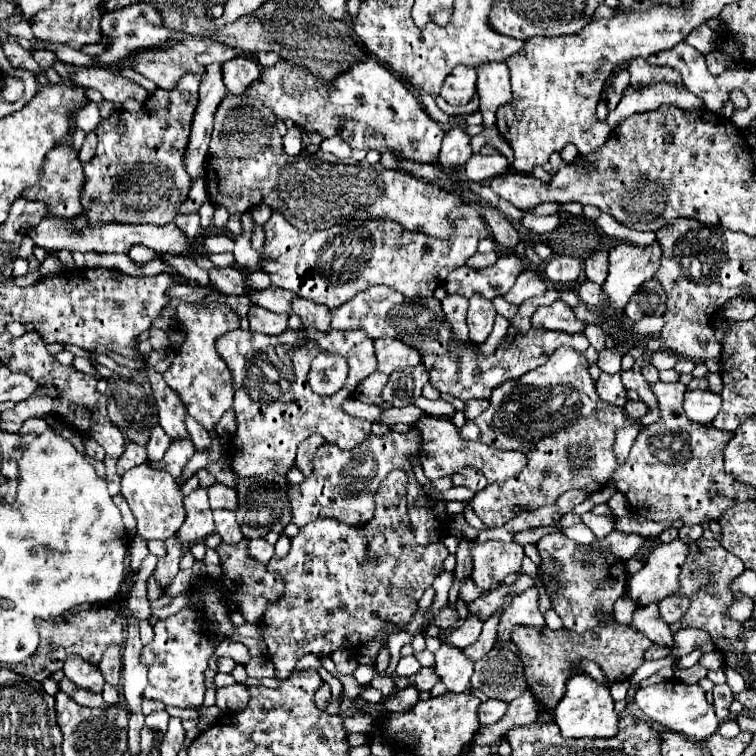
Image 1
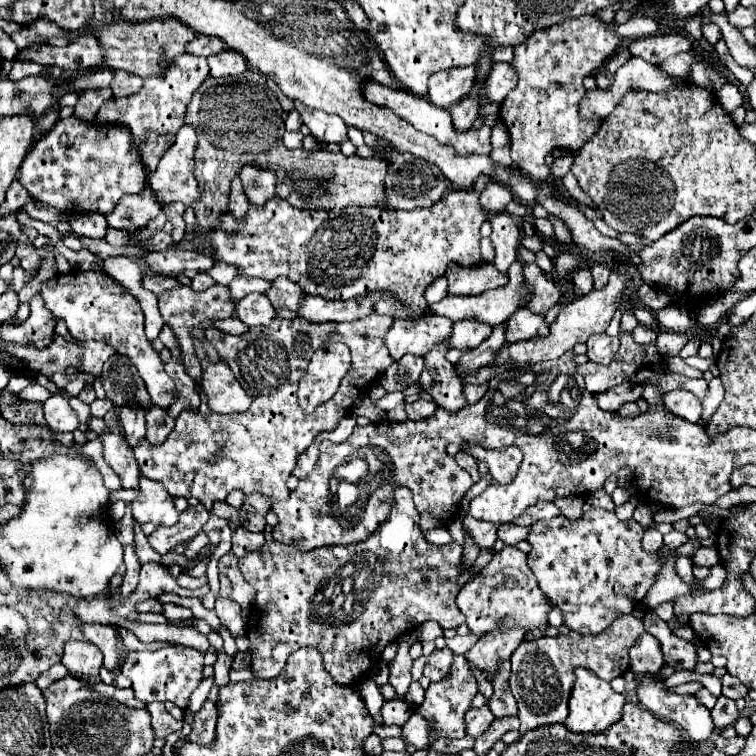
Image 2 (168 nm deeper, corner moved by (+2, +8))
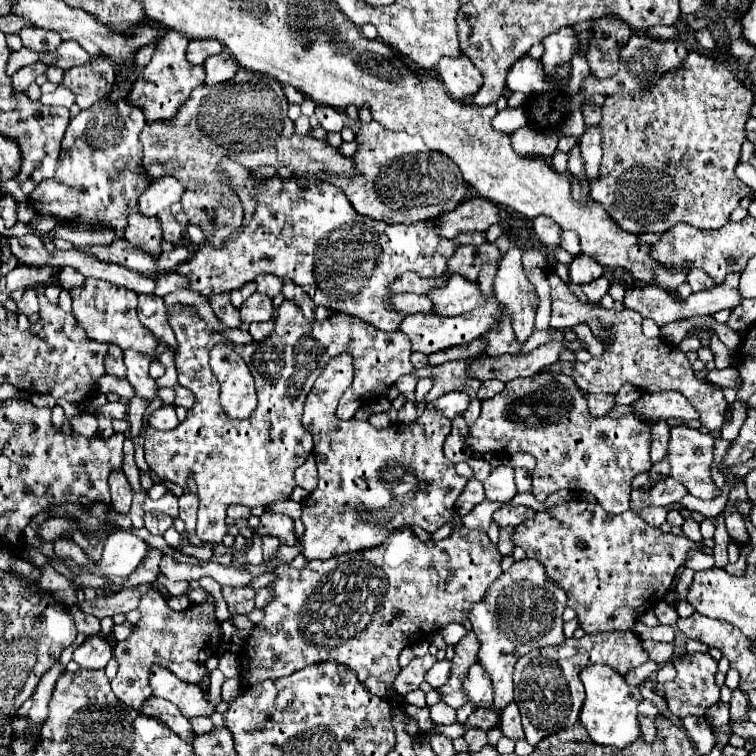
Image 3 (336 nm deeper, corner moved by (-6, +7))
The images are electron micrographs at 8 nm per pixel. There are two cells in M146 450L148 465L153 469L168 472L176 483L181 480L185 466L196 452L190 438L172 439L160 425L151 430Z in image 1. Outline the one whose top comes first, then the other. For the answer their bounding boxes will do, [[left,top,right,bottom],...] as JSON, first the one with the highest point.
[[146,425,172,461],[148,438,195,483]]

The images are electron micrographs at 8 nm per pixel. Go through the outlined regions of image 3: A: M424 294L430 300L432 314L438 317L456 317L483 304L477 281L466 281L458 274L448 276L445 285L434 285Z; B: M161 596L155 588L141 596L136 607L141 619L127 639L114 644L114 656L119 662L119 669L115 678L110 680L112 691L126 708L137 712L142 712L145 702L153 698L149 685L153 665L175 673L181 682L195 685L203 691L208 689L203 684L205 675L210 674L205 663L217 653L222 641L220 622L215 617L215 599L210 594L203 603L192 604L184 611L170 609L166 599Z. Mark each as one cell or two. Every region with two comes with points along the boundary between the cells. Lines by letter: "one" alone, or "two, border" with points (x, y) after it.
A: one
B: one

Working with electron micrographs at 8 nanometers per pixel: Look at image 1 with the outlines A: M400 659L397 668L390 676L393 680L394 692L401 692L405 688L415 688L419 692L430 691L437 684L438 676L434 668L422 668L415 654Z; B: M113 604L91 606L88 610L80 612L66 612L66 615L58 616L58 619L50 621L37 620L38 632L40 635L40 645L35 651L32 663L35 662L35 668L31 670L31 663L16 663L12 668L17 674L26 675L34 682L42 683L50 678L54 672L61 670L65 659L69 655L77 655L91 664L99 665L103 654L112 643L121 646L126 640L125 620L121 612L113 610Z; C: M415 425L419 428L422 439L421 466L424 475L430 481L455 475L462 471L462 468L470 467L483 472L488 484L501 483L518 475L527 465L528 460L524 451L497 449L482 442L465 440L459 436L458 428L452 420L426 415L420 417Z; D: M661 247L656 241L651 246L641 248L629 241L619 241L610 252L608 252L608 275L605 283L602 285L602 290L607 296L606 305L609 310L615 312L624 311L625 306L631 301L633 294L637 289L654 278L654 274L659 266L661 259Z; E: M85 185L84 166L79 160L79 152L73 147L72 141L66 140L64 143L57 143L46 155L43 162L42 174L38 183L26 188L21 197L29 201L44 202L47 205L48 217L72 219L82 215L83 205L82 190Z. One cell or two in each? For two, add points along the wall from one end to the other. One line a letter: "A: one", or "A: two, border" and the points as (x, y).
A: two, border (421, 669), (407, 676), (399, 676), (393, 673)
B: one
C: one
D: one
E: one

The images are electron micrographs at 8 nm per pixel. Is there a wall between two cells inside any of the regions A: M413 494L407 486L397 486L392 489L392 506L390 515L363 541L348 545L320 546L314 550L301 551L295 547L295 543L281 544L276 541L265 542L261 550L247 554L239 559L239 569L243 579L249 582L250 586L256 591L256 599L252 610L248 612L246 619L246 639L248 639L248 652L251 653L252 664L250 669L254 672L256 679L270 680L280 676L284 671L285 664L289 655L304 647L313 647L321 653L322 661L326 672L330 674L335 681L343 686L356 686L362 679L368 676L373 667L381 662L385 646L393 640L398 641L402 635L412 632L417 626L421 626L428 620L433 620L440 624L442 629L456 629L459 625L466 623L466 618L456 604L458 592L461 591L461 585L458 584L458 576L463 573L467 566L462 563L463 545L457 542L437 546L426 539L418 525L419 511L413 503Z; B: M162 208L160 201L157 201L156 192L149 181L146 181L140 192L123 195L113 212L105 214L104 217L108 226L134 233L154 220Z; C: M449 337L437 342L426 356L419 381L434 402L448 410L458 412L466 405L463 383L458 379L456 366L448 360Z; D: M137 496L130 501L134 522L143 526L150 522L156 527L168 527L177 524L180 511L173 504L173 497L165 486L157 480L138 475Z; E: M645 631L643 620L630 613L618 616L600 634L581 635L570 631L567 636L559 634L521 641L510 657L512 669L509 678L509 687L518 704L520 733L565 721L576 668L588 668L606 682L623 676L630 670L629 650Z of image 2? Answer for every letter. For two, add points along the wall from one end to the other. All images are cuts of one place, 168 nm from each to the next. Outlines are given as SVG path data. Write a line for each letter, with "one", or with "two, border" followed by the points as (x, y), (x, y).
A: one
B: one
C: one
D: one
E: one

